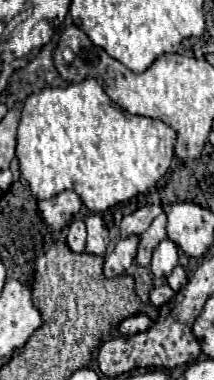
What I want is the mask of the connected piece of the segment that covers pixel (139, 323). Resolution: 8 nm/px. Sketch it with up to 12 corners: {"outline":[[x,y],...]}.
{"outline":[[146,314],[128,316],[120,324],[122,334],[138,334],[152,326]]}

